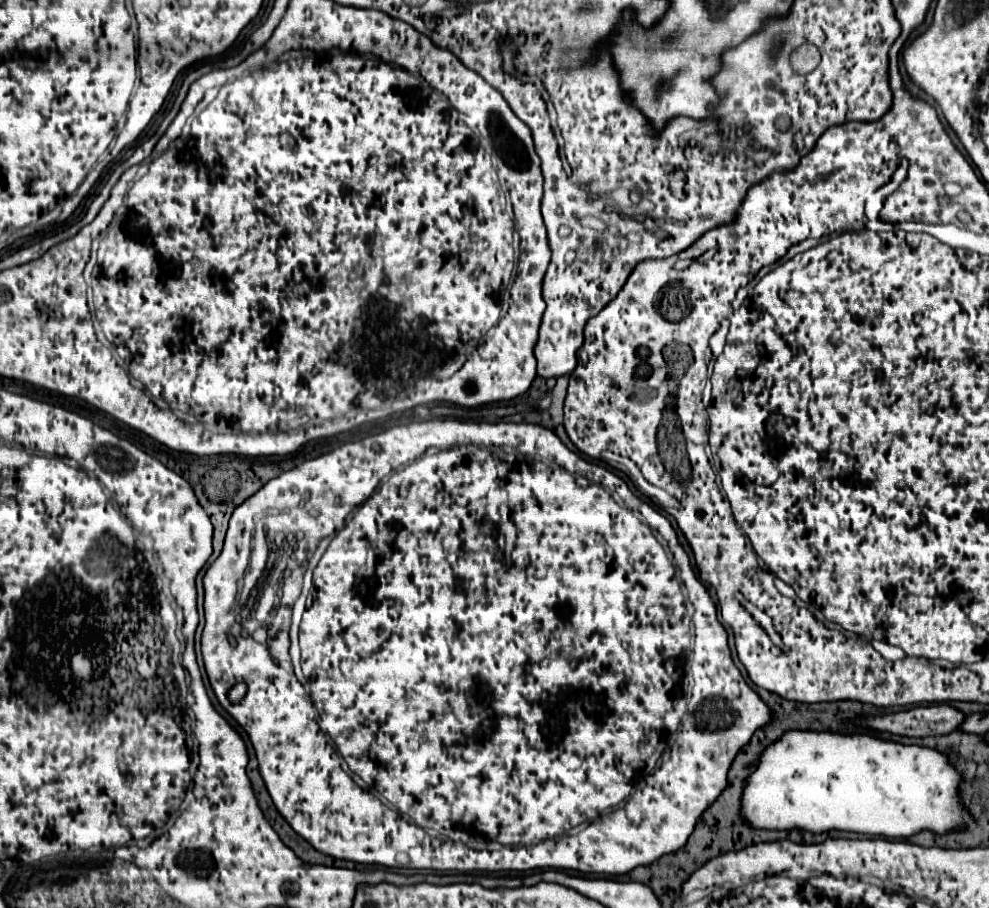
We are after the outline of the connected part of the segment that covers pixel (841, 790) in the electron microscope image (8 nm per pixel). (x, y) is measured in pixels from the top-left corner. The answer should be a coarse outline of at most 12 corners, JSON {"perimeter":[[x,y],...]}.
{"perimeter":[[788,731],[742,793],[760,829],[948,833],[942,753]]}

